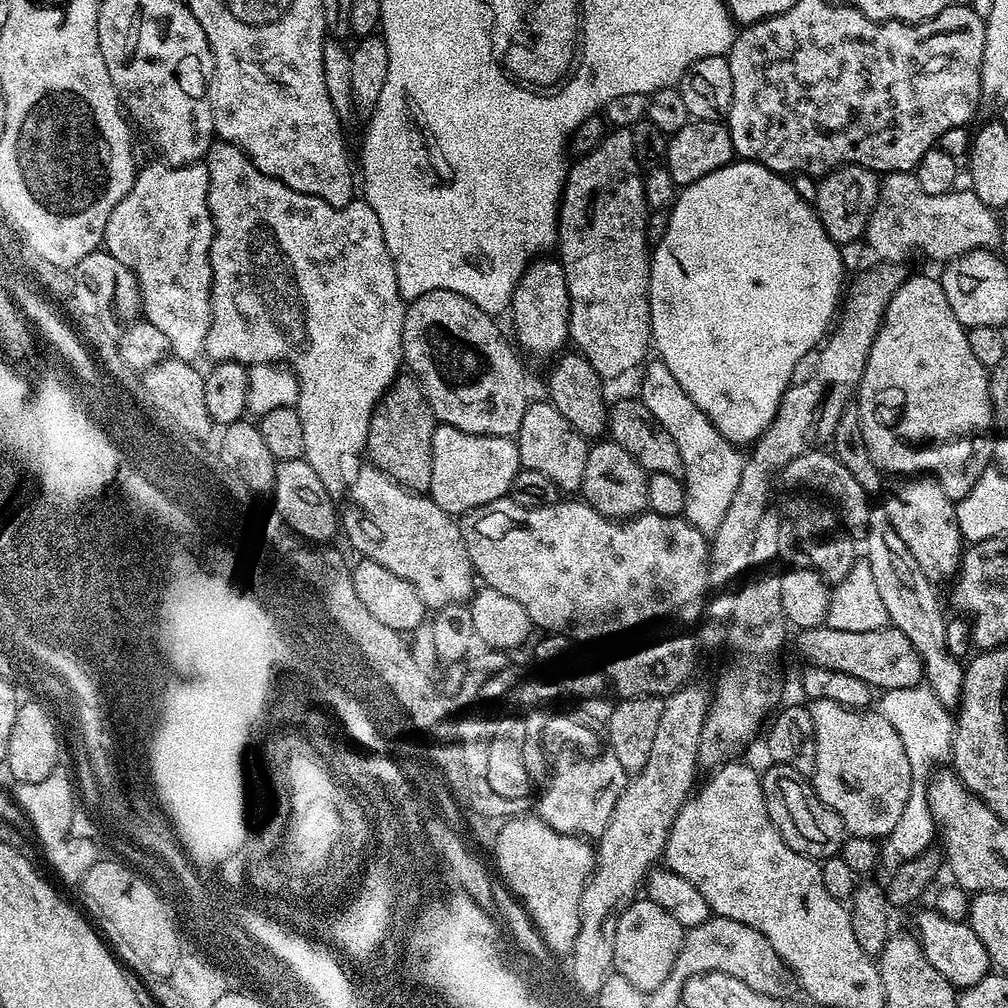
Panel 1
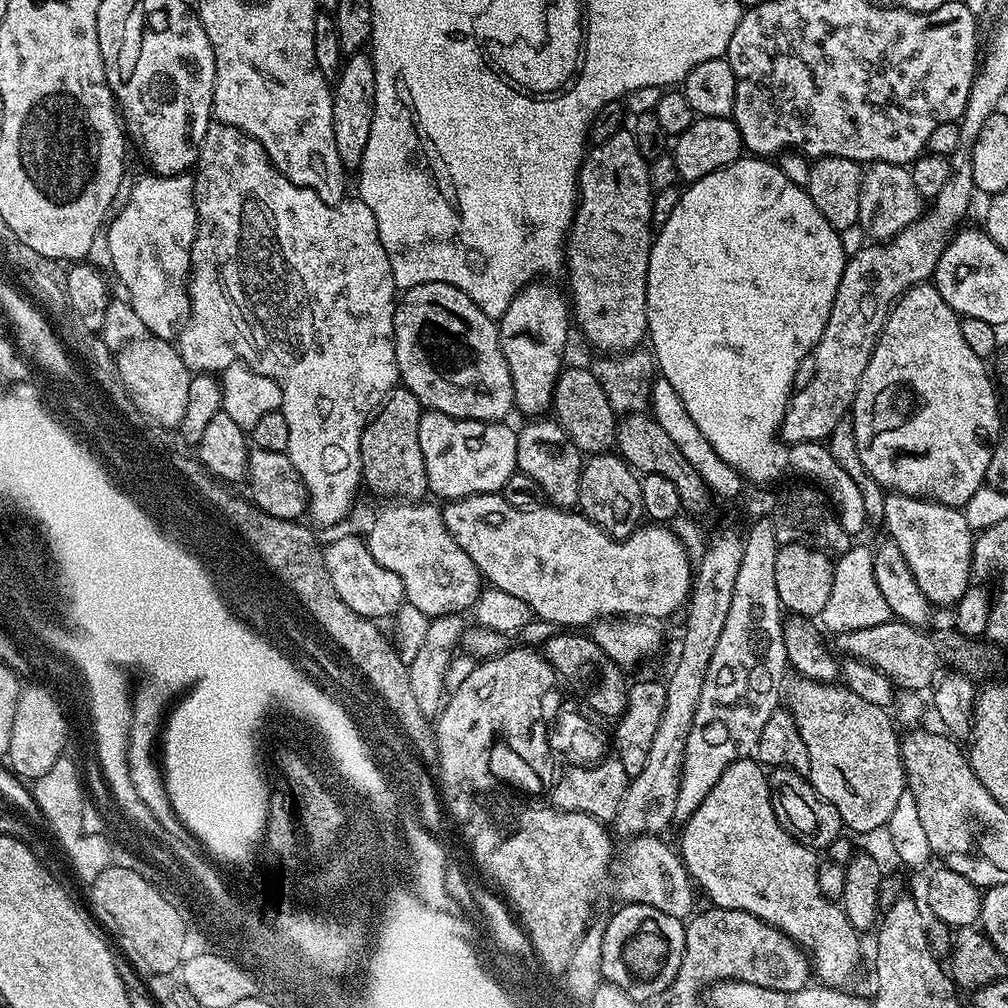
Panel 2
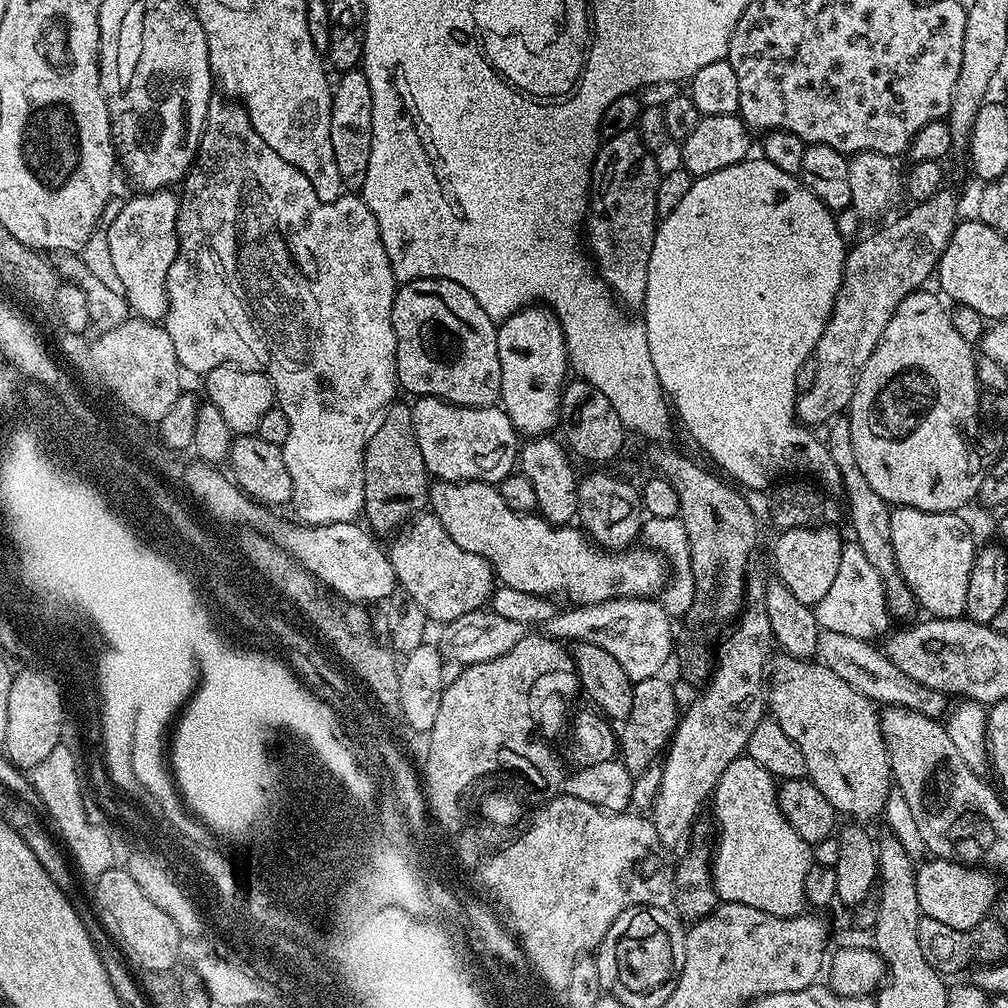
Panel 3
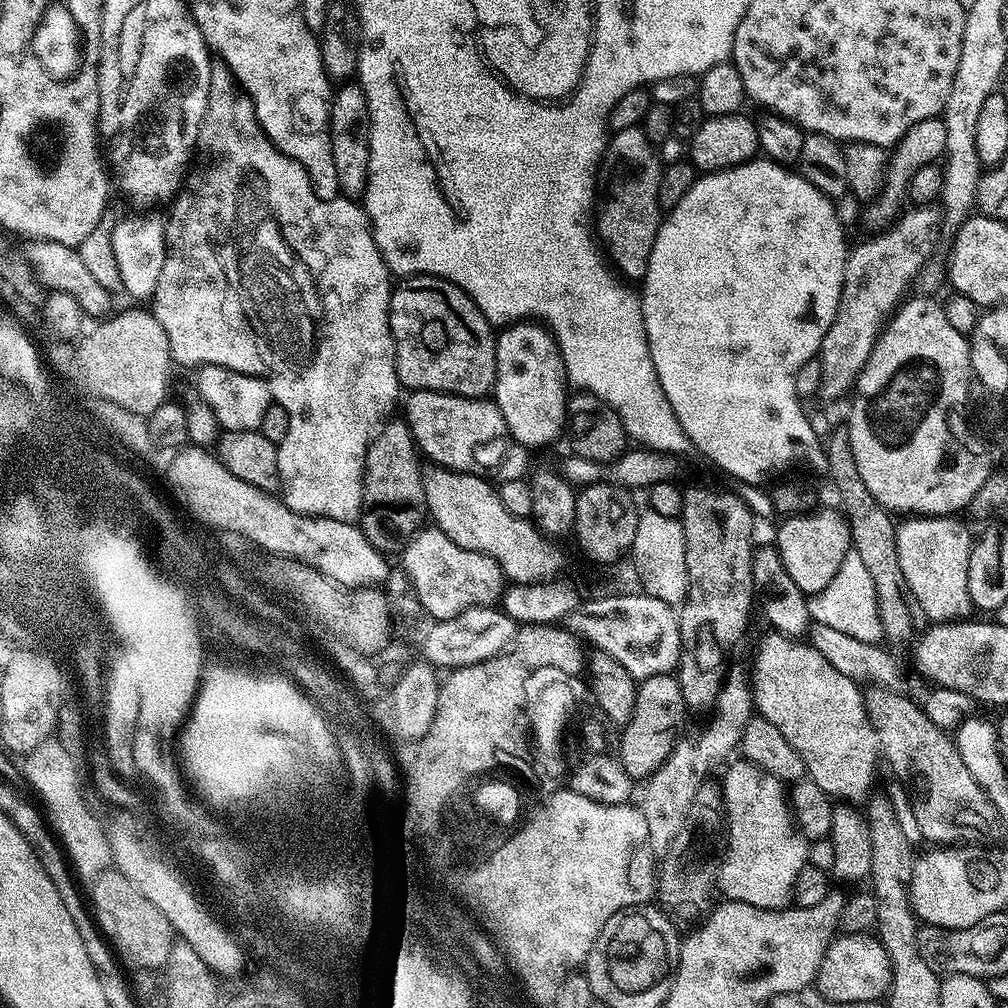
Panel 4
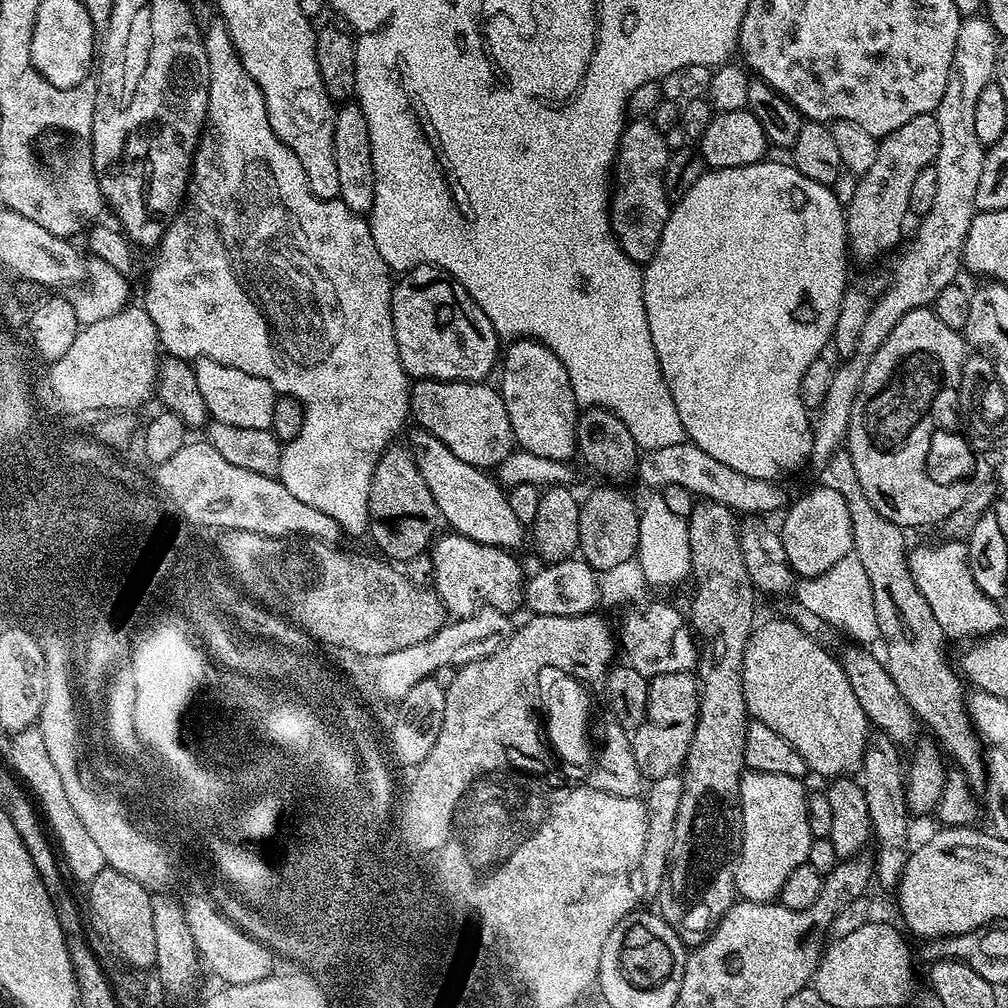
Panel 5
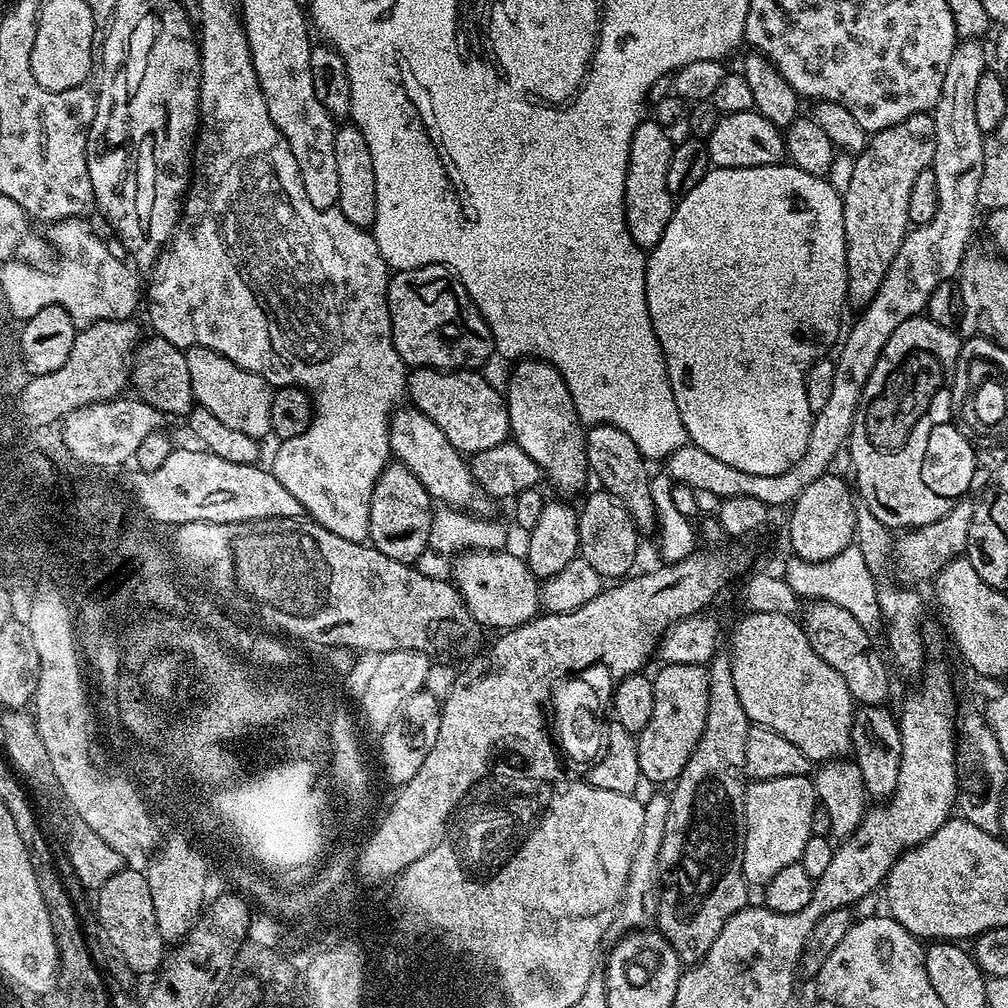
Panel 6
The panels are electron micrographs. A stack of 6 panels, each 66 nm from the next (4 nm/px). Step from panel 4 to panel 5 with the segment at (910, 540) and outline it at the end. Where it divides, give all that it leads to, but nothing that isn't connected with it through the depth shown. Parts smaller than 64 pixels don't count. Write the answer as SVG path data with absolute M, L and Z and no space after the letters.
M951 538L941 541L941 544L920 544L917 548L915 545L908 553L908 565L922 598L926 598L945 637L949 641L967 641L969 638L987 638L1001 631L1005 627L1001 605L978 590L978 582L974 582L974 574L970 574L967 543Z

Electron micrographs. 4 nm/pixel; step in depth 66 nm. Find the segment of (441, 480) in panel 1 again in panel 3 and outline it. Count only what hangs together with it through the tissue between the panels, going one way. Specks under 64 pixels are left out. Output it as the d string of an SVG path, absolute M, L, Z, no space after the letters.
M433 396L411 401L412 425L429 477L436 480L483 480L499 485L518 464L518 433L503 407L471 408Z

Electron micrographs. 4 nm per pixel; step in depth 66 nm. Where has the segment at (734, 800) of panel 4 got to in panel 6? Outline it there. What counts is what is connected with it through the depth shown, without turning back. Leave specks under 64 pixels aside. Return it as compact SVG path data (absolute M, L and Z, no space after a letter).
M811 775L757 780L745 787L742 870L749 885L766 885L778 870L799 861L806 842L813 836L810 818L814 818L817 807L816 785Z

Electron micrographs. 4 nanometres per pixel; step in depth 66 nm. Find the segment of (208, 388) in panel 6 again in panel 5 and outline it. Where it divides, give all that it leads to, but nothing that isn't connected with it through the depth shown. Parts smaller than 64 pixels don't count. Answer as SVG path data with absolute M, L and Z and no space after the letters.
M201 356L195 361L194 367L198 390L202 390L202 398L206 398L209 417L222 418L226 423L247 429L271 429L278 394L270 386L270 382L266 382L261 376L246 374L246 370L214 362L209 356Z

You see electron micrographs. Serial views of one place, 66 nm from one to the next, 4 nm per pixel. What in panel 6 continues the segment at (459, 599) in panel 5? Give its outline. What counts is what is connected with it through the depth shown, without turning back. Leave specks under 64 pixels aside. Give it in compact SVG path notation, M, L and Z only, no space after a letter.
M464 550L451 565L451 579L477 625L485 624L495 630L517 628L536 619L541 611L540 584L536 575L528 569L528 561L523 555L515 556L508 551Z

